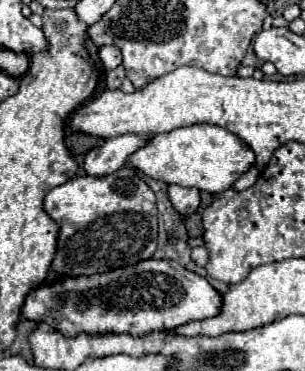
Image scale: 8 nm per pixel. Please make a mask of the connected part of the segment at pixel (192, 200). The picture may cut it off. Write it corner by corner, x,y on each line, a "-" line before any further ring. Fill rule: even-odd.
168,185
168,199
180,217
194,213
200,205
200,191
186,189
180,185

